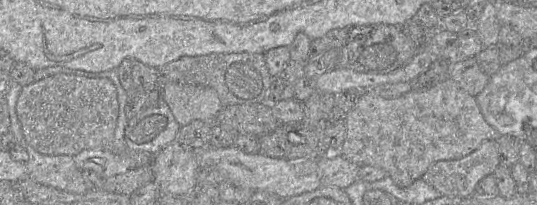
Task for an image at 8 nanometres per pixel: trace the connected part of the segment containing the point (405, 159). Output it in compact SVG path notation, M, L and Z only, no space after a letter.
M452 78L427 88L415 88L393 99L361 92L344 123L346 137L338 153L360 167L372 166L384 170L387 177L399 187L410 186L438 161L464 158L485 141L497 141L500 137L499 133L485 121L476 97L466 92Z

